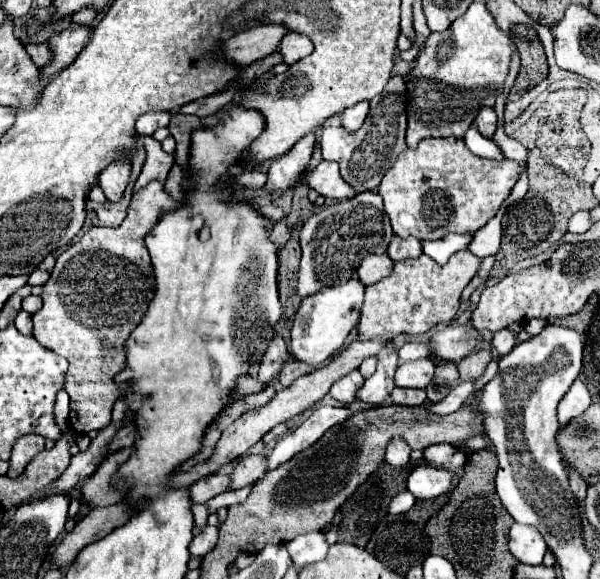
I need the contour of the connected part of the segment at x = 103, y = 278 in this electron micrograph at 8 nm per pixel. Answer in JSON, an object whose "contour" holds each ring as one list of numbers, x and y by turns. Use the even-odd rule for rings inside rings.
{"contour":[[143,137,143,141,147,159,135,183,135,191,139,191,131,199,125,221,115,229,91,227,81,241,69,245,69,249,57,257,49,281,43,285,43,307,33,315,33,335,37,341,69,361,65,391,71,397,69,423,77,433,99,431,111,423,111,409,121,395,113,377,125,365,123,341,131,329,139,325,155,295,151,257,145,249,143,237,157,223,163,211,179,207,177,201,165,193,161,183,173,167,173,155,165,153,153,137],[113,337,119,337,119,347,113,347]]}

